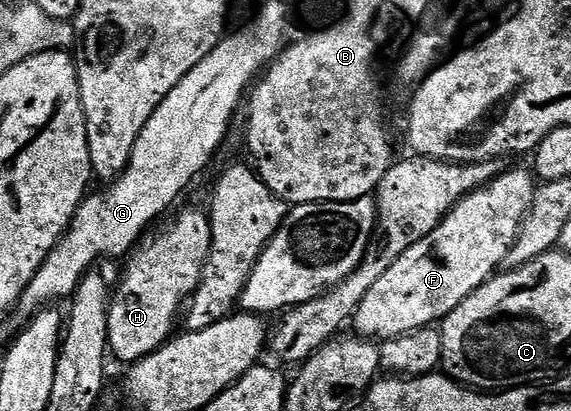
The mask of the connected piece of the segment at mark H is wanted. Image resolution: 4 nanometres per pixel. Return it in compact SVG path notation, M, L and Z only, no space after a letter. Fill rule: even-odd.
M184 208L161 232L154 232L149 244L141 243L127 257L128 265L120 276L120 285L117 288L115 285L110 296L108 350L124 366L154 354L172 339L182 309L200 285L200 275L212 249L212 223L205 209Z

